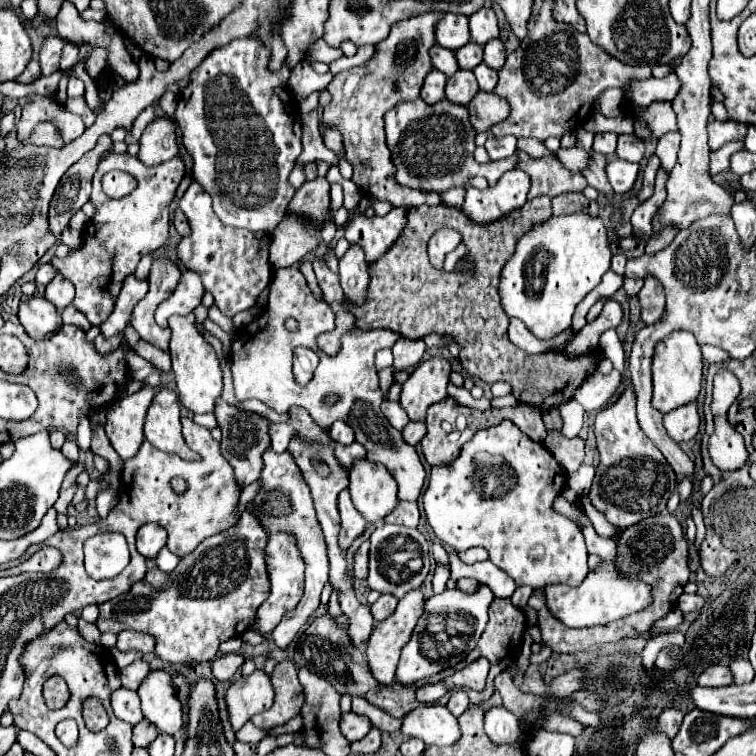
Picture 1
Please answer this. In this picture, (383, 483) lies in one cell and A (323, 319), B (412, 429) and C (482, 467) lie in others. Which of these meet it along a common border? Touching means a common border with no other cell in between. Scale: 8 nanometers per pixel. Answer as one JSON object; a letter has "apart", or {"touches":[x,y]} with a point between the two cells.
{"A":{"touches":[389,472]},"B":"apart","C":"apart"}

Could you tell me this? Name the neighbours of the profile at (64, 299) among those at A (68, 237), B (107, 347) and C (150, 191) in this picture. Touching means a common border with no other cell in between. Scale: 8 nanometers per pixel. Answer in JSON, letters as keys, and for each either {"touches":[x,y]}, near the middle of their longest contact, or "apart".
{"A":"apart","B":"apart","C":{"touches":[71,282]}}

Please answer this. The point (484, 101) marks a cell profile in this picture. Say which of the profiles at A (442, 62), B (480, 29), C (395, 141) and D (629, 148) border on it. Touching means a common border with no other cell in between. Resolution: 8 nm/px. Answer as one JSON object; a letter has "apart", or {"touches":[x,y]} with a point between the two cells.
{"A":"apart","B":"apart","C":{"touches":[470,120]},"D":"apart"}

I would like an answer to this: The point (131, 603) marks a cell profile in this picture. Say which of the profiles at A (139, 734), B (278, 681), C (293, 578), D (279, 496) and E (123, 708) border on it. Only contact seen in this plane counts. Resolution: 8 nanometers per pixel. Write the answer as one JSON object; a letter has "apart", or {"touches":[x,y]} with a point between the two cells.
{"A":"apart","B":"apart","C":{"touches":[268,580]},"D":{"touches":[259,518]},"E":"apart"}

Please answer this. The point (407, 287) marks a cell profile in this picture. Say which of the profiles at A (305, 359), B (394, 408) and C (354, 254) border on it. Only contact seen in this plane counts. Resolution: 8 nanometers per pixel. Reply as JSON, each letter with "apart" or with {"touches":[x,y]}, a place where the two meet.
{"A":"apart","B":"apart","C":{"touches":[366,294]}}

